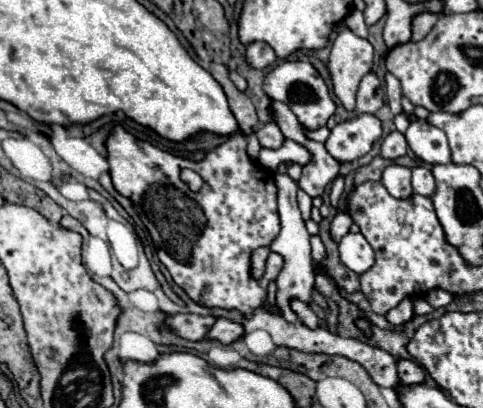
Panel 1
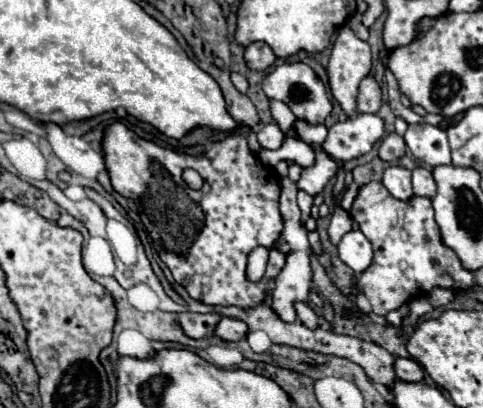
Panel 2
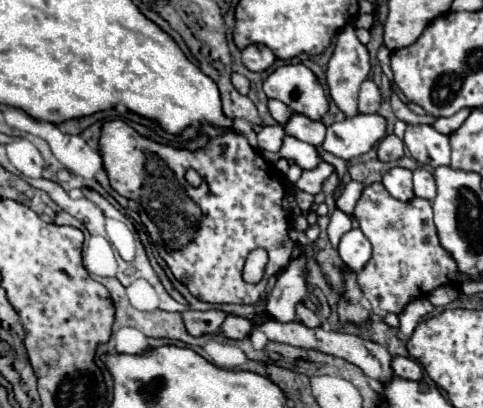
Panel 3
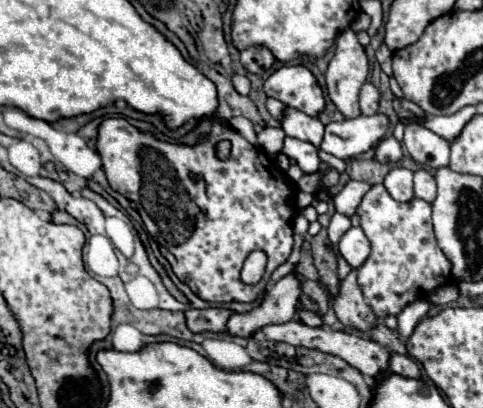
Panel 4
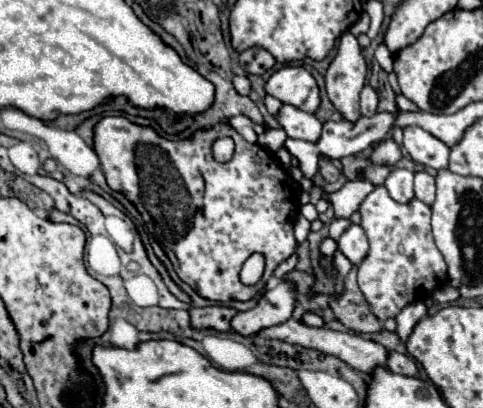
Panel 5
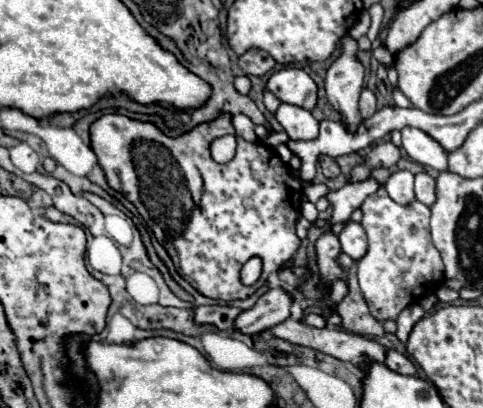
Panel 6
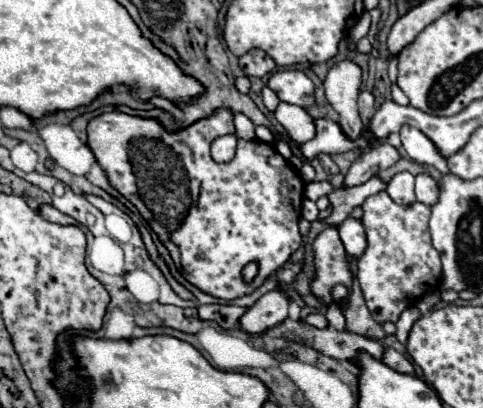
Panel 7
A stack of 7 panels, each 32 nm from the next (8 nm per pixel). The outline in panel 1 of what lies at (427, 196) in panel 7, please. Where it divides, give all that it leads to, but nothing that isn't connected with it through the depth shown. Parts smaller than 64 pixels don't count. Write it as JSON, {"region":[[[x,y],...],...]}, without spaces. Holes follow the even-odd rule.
{"region":[[[416,166],[416,168],[412,168],[412,188],[414,188],[416,194],[432,196],[434,190],[436,190],[432,170],[426,168],[426,166]]]}

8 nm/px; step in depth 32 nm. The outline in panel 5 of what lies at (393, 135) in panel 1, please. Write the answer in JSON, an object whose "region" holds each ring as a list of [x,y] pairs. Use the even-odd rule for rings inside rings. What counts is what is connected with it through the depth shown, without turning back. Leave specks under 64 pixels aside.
{"region":[[[392,138],[382,140],[382,142],[374,148],[374,152],[372,152],[372,156],[370,156],[370,160],[372,160],[374,164],[388,164],[388,166],[394,166],[400,158],[402,158],[402,150],[400,150],[400,146],[398,146]]]}

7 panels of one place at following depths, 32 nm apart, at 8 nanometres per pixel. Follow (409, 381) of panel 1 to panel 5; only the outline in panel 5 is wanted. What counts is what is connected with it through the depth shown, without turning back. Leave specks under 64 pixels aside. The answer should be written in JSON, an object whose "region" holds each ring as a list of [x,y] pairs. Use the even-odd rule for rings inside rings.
{"region":[[[390,352],[390,356],[388,356],[388,368],[392,368],[392,372],[402,374],[402,376],[418,376],[416,362],[412,358],[408,358],[406,354]]]}

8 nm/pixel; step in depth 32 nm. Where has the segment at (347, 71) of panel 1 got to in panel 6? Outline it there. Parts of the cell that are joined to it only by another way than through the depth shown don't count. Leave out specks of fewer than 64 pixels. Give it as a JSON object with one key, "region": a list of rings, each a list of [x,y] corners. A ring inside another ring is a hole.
{"region":[[[346,34],[342,38],[340,56],[326,72],[324,88],[330,104],[342,114],[342,120],[350,130],[360,124],[358,98],[364,86],[364,64],[358,60],[358,42]]]}

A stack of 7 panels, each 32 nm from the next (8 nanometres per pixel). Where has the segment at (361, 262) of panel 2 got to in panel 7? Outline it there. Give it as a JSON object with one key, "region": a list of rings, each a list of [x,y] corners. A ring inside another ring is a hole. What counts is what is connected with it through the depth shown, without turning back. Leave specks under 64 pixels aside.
{"region":[[[348,218],[340,224],[338,228],[340,232],[340,240],[344,244],[344,250],[348,256],[352,258],[360,258],[364,254],[364,248],[366,248],[366,234],[364,234],[364,226],[354,220],[354,218]]]}

